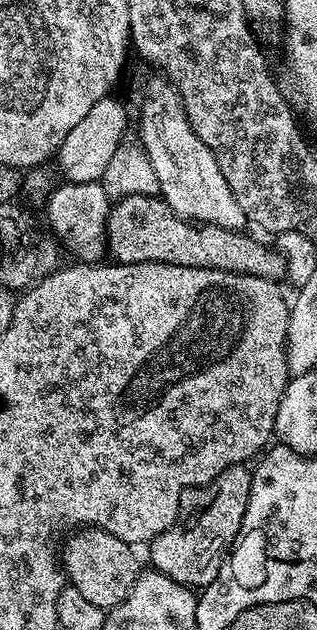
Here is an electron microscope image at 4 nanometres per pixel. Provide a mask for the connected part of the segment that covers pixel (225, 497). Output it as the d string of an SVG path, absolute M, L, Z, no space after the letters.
M246 465L230 466L221 471L210 484L202 487L203 503L192 514L184 513L165 532L149 543L150 565L177 584L202 588L213 584L241 531L251 491L251 470Z

